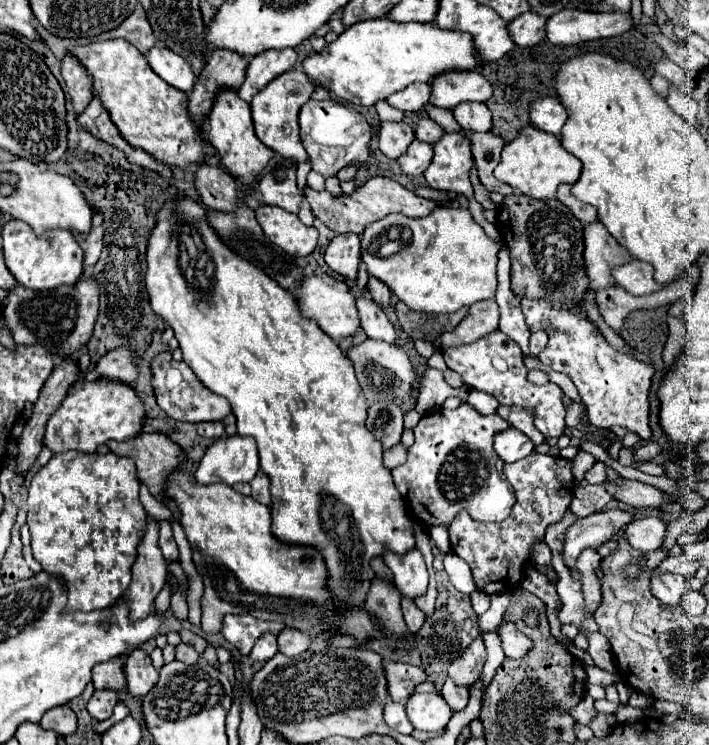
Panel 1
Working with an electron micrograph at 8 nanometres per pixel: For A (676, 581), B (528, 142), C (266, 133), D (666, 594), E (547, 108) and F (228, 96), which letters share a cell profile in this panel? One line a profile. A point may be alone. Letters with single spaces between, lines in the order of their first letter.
A D
B
C
E
F

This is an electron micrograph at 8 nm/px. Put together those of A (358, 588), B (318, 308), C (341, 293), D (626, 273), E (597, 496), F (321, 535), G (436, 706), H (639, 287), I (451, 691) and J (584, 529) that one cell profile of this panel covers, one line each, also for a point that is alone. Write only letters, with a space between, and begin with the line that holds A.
A F
B C
D H
E
G
I
J

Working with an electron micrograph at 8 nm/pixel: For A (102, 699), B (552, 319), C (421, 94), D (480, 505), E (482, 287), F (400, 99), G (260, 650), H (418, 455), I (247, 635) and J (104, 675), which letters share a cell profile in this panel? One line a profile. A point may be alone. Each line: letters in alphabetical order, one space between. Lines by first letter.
A
B
C F
D H
E
G
I
J

